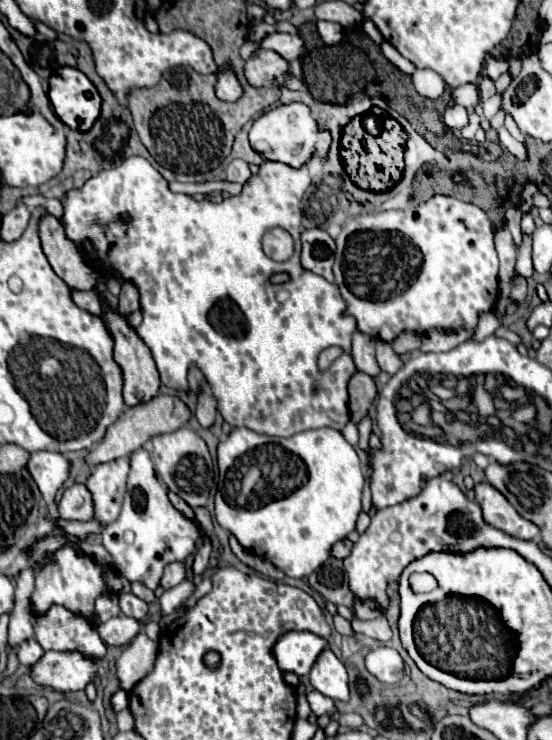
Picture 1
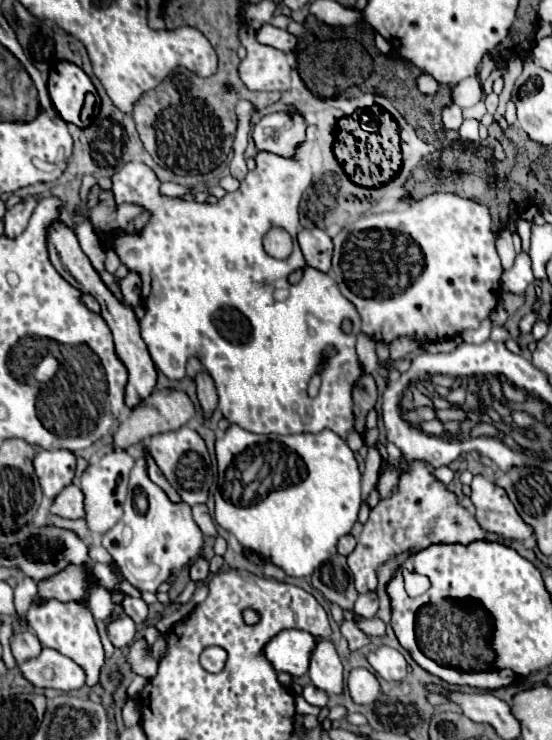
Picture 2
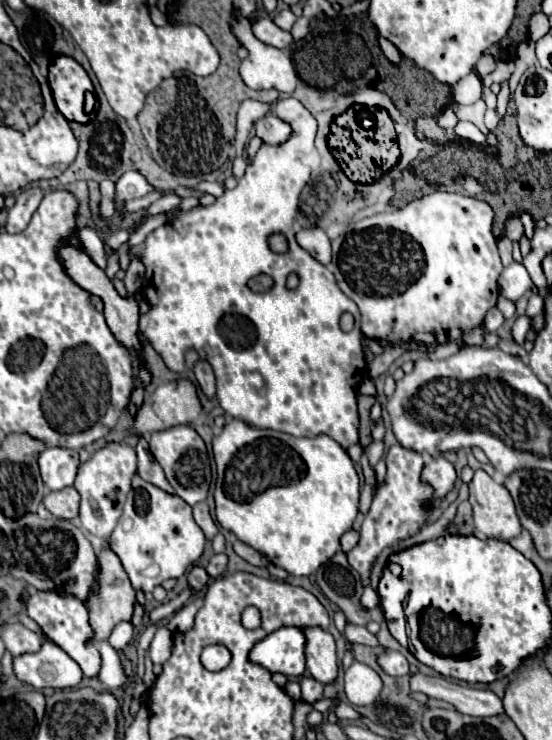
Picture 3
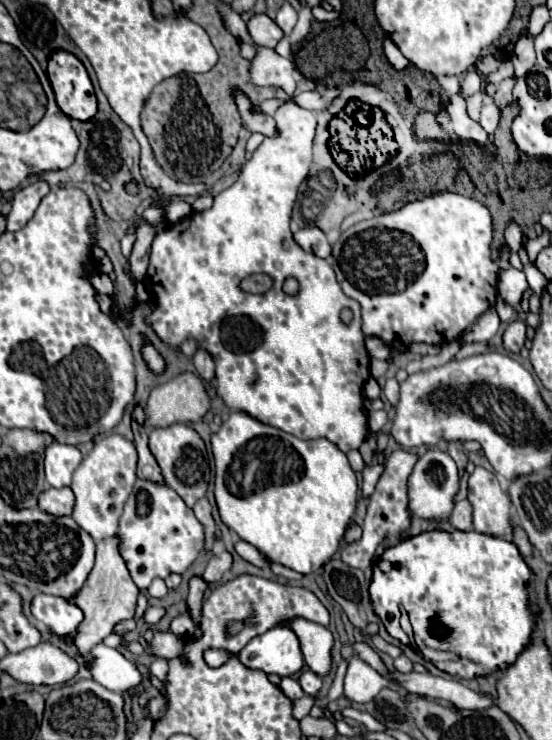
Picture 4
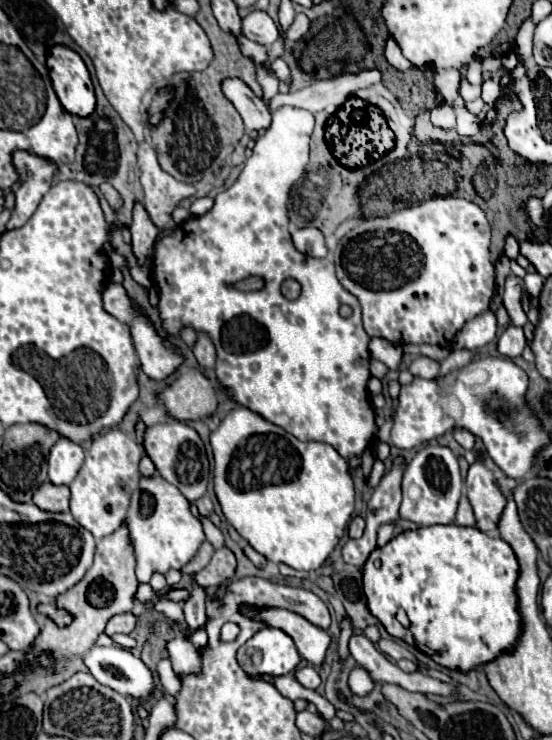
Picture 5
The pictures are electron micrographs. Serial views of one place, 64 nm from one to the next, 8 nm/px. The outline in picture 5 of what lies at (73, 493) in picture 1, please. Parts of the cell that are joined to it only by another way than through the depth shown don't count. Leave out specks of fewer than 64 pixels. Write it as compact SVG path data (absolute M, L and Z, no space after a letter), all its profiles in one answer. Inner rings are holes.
M44 484L44 488L36 490L34 504L46 512L70 512L70 490L68 486Z

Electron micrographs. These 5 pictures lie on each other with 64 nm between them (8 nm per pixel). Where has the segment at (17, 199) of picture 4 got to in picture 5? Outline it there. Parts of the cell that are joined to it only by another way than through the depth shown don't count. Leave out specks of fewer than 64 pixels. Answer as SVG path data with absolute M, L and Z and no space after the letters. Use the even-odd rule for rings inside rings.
M14 152L14 166L20 172L20 188L14 192L16 204L6 224L8 230L22 228L28 222L42 196L50 190L52 176L56 172L56 164L50 160L40 160L38 156L28 156L28 152Z

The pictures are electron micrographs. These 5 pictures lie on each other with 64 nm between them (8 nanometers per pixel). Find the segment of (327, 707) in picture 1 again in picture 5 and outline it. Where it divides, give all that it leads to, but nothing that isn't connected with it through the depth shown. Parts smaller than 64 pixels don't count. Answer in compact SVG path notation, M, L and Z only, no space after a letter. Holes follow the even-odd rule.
M300 666L298 670L296 670L296 680L304 686L304 688L310 688L310 690L316 690L318 686L320 686L320 676L318 676L318 672L312 668L312 666Z

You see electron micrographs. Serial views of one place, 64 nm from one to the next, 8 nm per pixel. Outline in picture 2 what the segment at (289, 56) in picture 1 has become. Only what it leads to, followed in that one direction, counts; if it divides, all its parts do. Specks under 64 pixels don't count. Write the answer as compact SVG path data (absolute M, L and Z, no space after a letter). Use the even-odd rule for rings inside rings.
M264 24L264 26L258 30L256 38L258 38L260 44L264 44L264 46L272 46L272 48L282 50L282 52L286 52L286 54L292 54L294 48L296 48L296 44L298 44L296 36L288 34L286 30L274 28L274 26L270 26L270 24Z

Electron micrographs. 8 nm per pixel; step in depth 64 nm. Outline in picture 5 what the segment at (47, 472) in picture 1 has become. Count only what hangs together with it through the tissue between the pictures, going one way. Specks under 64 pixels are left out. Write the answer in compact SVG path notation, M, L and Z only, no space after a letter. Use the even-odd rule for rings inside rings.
M60 438L48 456L48 476L50 482L56 486L68 486L76 472L80 470L80 464L84 462L84 452L78 444L72 444L70 440Z

